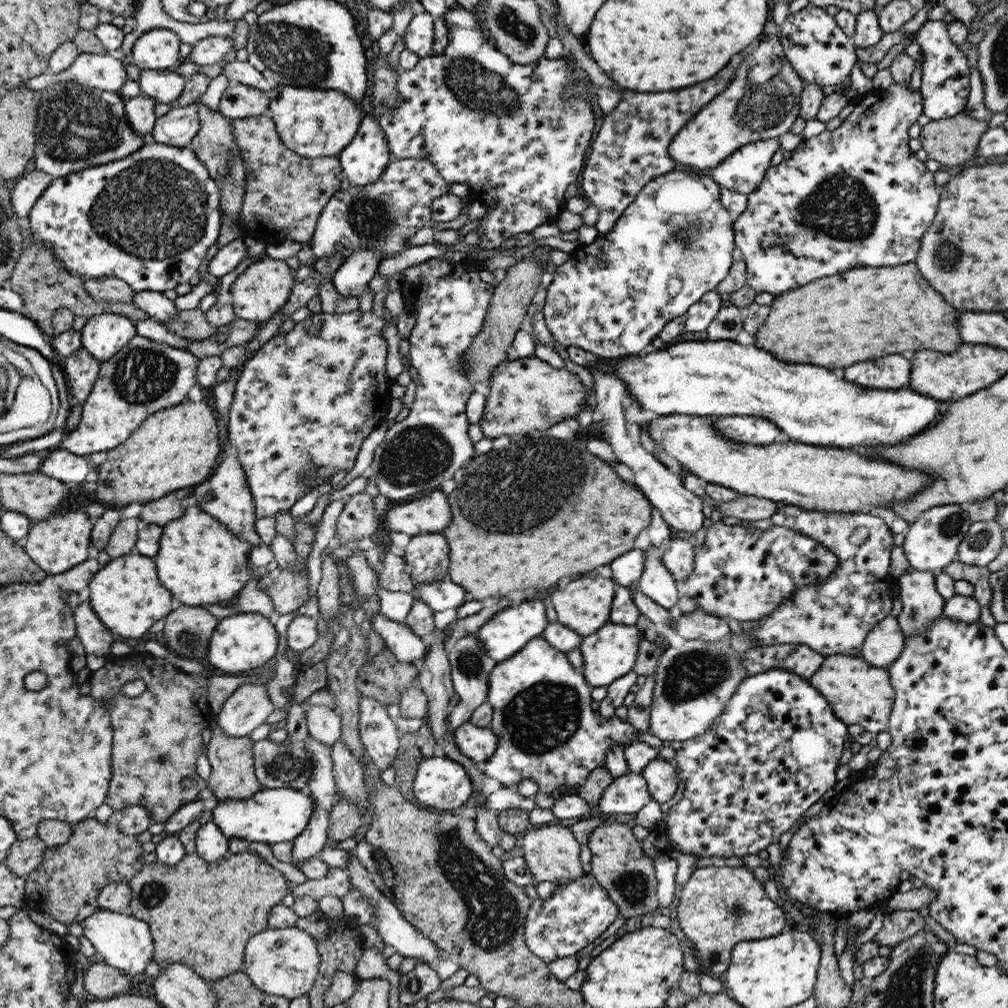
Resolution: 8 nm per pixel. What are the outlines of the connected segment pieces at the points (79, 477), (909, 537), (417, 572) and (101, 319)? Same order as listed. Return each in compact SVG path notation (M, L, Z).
M61 447L50 450L38 468L38 471L72 485L83 484L86 476L95 470L86 456L72 454Z
M938 505L924 511L909 526L905 536L903 549L910 566L920 571L930 571L935 574L944 570L950 561L957 558L959 546L965 534L969 531L970 513L964 505Z
M443 533L411 537L403 556L415 585L449 579L450 557Z
M104 313L91 316L82 327L81 335L82 347L103 363L137 335L137 327L127 316Z

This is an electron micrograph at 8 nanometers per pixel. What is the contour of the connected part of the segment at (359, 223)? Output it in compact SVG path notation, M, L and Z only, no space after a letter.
M405 159L389 163L382 177L369 186L353 186L334 194L322 210L316 231L309 241L318 259L342 251L345 259L362 249L380 249L383 259L397 256L408 248L407 241L432 220L432 202L448 194L451 183L446 182L436 168L426 160Z

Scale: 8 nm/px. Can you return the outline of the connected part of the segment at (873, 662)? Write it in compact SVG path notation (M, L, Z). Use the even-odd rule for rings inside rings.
M889 614L872 628L864 640L859 657L875 668L887 668L902 653L904 635L897 618Z

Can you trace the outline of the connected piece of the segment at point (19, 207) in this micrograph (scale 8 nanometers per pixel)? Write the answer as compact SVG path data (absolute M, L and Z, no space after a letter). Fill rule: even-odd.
M36 168L30 170L22 180L9 184L12 189L13 208L17 215L26 219L36 200L49 188L54 177Z

